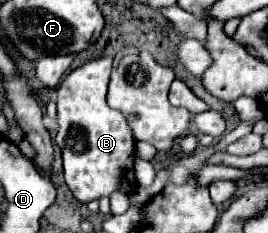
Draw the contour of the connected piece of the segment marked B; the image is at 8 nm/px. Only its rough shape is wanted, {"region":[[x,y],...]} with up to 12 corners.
{"region":[[112,57],[58,87],[64,181],[80,203],[120,189],[134,137],[106,105]]}

